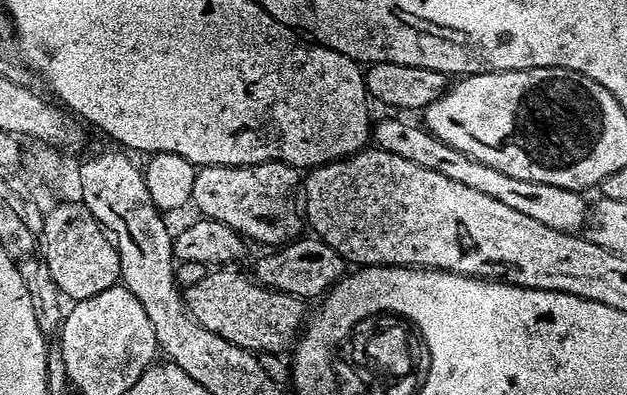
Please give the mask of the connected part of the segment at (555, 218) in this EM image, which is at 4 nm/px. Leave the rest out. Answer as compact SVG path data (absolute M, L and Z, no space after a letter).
M390 115L394 117L382 117L373 122L372 137L381 148L393 153L404 155L406 159L412 159L432 170L438 170L442 175L448 175L450 179L456 179L458 183L465 183L476 191L484 191L486 195L492 195L494 199L500 199L508 207L516 207L516 211L531 216L532 219L544 223L544 227L552 227L556 231L572 233L583 228L585 217L588 213L588 205L585 205L583 194L577 189L565 189L564 187L552 187L548 183L536 183L524 179L512 179L512 175L504 175L504 171L496 171L496 167L488 167L476 159L472 159L466 153L461 153L456 147L444 143L439 137L434 136L425 124L414 121L405 121L405 116Z

